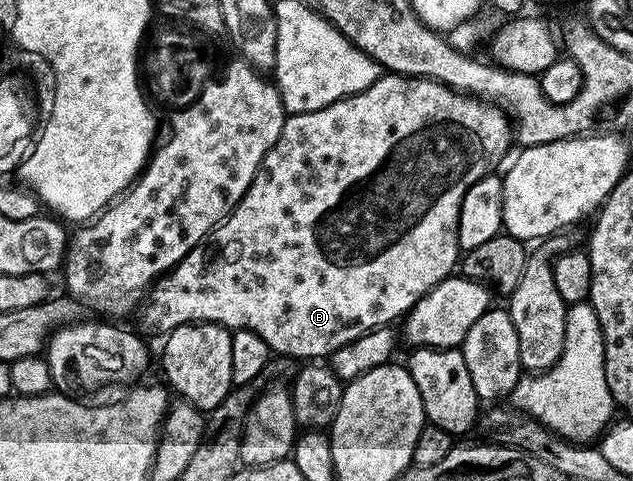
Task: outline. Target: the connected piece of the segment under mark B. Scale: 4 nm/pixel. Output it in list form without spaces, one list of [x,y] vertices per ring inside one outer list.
[[[383,74],[376,78],[373,82],[373,86],[369,86],[365,90],[361,90],[352,96],[342,96],[340,100],[333,102],[329,106],[325,106],[321,110],[296,112],[288,115],[287,121],[283,124],[281,134],[277,138],[277,142],[273,142],[269,154],[265,154],[265,158],[261,162],[261,166],[257,170],[257,174],[253,178],[249,190],[239,199],[239,205],[232,210],[230,216],[228,216],[219,227],[212,230],[208,239],[204,240],[202,244],[199,244],[193,250],[189,250],[189,254],[185,254],[185,258],[181,258],[181,262],[177,267],[160,276],[159,279],[151,285],[149,291],[146,293],[145,299],[142,301],[141,309],[143,308],[143,313],[140,314],[139,320],[149,331],[160,332],[160,334],[172,332],[173,329],[182,324],[219,324],[222,328],[232,330],[236,328],[247,328],[250,332],[256,332],[256,334],[267,343],[267,347],[272,353],[281,356],[294,356],[303,362],[310,361],[312,358],[330,357],[331,353],[337,351],[338,348],[345,346],[349,342],[353,342],[357,338],[361,338],[366,332],[372,332],[375,328],[390,325],[392,322],[398,321],[400,318],[406,316],[412,306],[414,306],[429,289],[433,286],[437,286],[456,271],[457,265],[461,260],[461,251],[458,244],[458,224],[462,199],[465,198],[466,191],[469,190],[474,183],[478,182],[479,179],[488,175],[488,173],[494,169],[491,167],[506,154],[507,147],[509,147],[510,144],[513,144],[513,125],[510,119],[508,119],[500,109],[496,108],[494,104],[488,104],[474,96],[467,95],[465,92],[455,92],[452,88],[445,86],[441,82],[428,80],[421,76]]]

